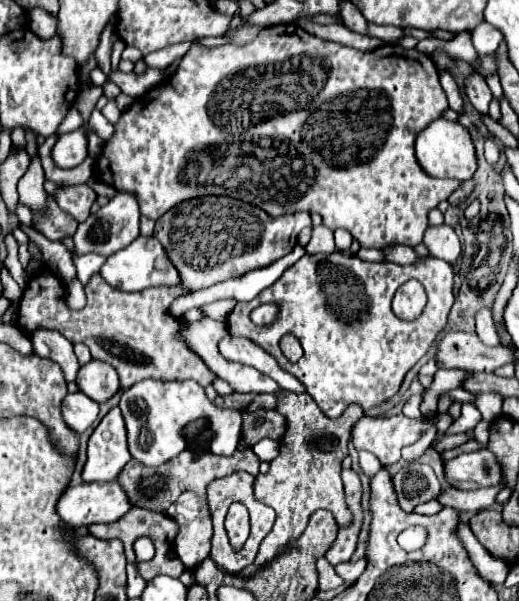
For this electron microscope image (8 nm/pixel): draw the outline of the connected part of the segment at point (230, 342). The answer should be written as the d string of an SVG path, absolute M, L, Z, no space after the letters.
M228 334L219 343L219 350L229 360L257 367L263 375L269 375L271 379L275 379L279 387L287 391L303 393L303 385L293 375L287 375L287 371L283 371L277 365L277 361L271 355L265 355L265 351L253 341Z

